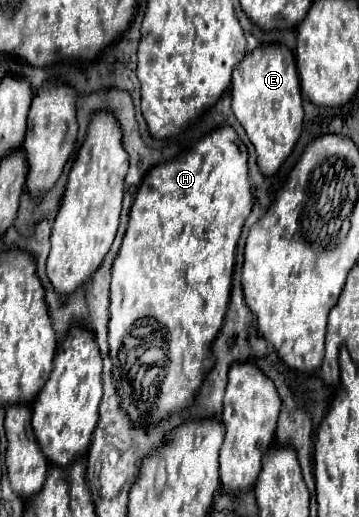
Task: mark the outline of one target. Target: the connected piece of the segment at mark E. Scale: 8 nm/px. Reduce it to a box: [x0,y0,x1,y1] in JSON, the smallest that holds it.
[231,42,303,176]

